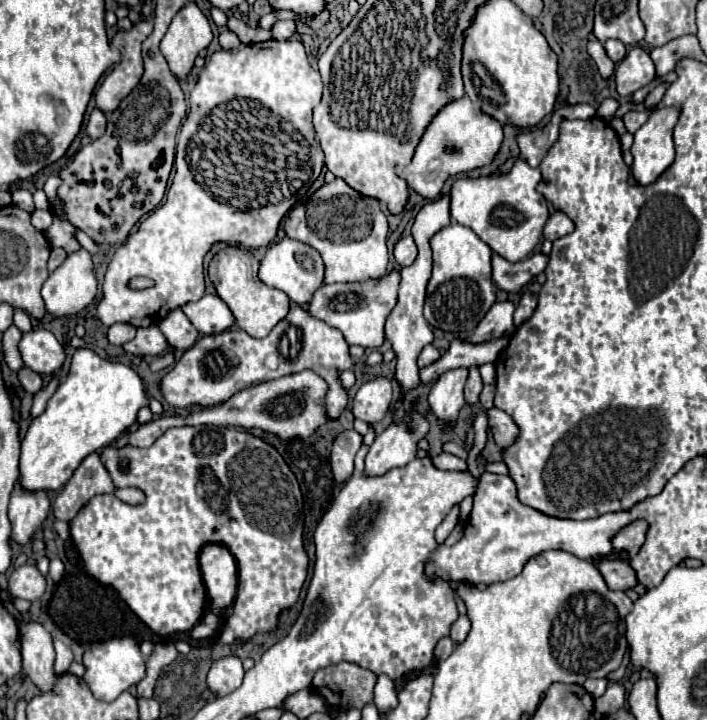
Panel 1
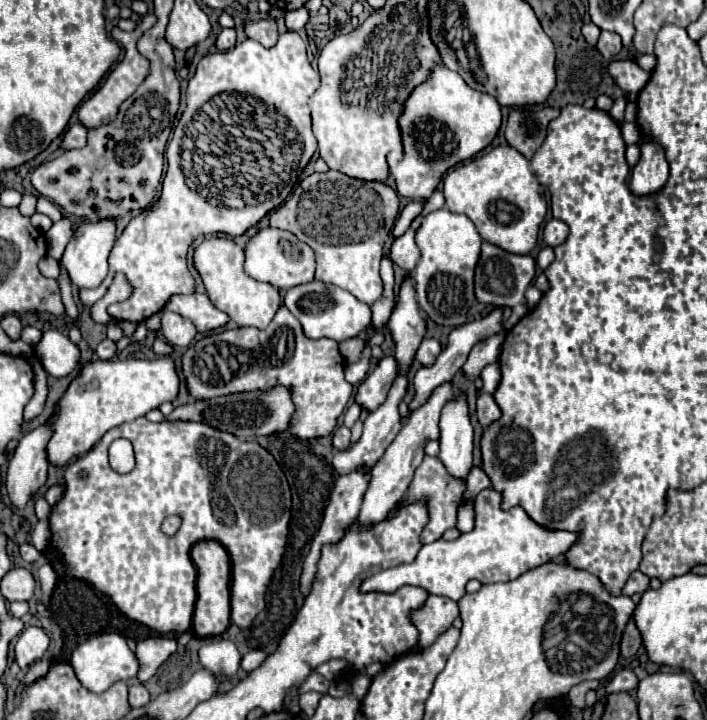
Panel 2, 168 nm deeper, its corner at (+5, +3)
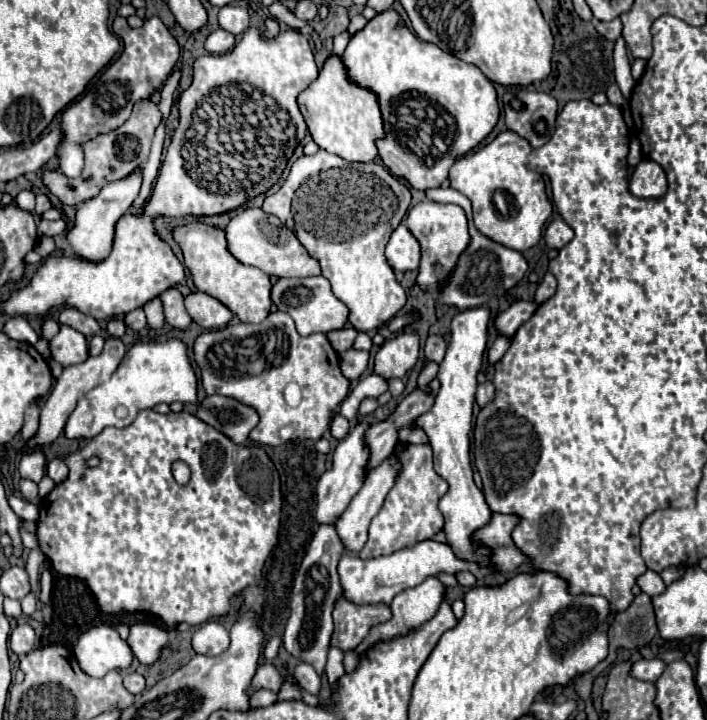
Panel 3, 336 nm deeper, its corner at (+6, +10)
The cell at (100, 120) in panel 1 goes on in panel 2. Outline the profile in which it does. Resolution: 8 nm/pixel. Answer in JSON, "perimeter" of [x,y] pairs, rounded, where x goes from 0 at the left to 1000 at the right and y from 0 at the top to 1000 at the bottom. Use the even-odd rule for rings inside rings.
{"perimeter":[[[110,169],[110,172],[102,172],[93,183],[91,183],[91,192],[88,192],[88,200],[85,206],[88,208],[105,208],[105,206],[119,206],[122,200],[122,192],[124,192],[124,181]]]}

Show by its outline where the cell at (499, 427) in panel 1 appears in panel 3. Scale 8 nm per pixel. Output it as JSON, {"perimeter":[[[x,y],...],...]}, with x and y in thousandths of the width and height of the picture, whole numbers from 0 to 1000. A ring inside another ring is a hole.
{"perimeter":[[[686,529],[675,538],[675,563],[683,565],[700,554],[700,538],[694,529]]]}

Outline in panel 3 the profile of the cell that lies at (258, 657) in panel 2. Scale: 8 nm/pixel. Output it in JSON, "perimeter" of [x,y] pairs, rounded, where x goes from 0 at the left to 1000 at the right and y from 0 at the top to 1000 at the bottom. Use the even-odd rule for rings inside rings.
{"perimeter":[[[385,885],[375,893],[375,897],[372,900],[372,911],[376,915],[382,917],[388,915],[393,908],[393,903],[397,894],[399,885]]]}

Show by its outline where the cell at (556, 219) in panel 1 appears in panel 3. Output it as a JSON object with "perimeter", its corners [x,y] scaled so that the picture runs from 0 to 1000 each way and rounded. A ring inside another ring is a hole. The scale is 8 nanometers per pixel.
{"perimeter":[[[782,304],[771,318],[771,335],[782,346],[793,346],[810,332],[810,318],[796,304]]]}

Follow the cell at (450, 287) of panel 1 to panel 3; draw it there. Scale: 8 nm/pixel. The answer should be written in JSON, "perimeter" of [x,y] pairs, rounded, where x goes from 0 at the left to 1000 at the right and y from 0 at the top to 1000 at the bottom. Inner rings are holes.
{"perimeter":[[[595,279],[579,293],[576,315],[595,340],[595,365],[593,365],[593,379],[590,379],[590,396],[595,399],[595,404],[618,407],[635,390],[638,379],[644,376],[649,351],[655,351],[655,346],[661,346],[661,340],[666,338],[658,293],[649,285]]]}

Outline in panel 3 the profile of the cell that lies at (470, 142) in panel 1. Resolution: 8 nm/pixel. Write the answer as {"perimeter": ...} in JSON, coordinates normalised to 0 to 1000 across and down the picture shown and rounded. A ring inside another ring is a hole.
{"perimeter":[[[556,13],[530,21],[508,46],[496,51],[485,74],[485,85],[494,107],[505,118],[533,129],[545,171],[545,193],[533,196],[536,218],[559,246],[573,249],[584,263],[601,265],[618,260],[618,251],[627,251],[618,249],[618,218],[646,221],[663,213],[703,174],[706,140],[697,115],[672,90],[649,85],[612,60],[595,57],[567,35],[564,21]]]}

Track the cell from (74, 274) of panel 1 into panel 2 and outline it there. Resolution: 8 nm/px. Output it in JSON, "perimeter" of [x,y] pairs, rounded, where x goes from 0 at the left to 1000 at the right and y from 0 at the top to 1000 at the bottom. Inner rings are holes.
{"perimeter":[[[144,303],[136,308],[116,308],[105,317],[102,333],[93,342],[85,372],[93,372],[102,392],[110,400],[139,400],[153,381],[153,353],[164,333],[164,308],[167,303]]]}

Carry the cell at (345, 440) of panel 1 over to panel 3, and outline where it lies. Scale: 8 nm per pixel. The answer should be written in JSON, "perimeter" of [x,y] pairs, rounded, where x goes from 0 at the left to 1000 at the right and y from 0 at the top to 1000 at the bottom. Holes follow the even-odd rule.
{"perimeter":[[[477,574],[468,585],[468,604],[474,610],[485,610],[491,601],[494,601],[494,585]]]}

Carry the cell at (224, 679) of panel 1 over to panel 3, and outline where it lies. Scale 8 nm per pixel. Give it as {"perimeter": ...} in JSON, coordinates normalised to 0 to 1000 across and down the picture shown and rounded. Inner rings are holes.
{"perimeter":[[[290,865],[273,882],[273,901],[276,901],[276,907],[287,907],[293,913],[307,913],[310,907],[321,904],[324,890],[327,890],[324,876],[315,868]]]}

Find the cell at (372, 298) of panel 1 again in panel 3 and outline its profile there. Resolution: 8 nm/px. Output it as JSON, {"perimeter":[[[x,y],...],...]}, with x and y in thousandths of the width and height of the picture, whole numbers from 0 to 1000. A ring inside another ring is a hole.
{"perimeter":[[[431,385],[431,388],[395,388],[383,404],[386,421],[395,432],[403,432],[414,440],[423,465],[443,465],[443,463],[465,463],[474,457],[485,457],[491,449],[491,424],[479,418],[468,407],[468,393],[451,385]]]}

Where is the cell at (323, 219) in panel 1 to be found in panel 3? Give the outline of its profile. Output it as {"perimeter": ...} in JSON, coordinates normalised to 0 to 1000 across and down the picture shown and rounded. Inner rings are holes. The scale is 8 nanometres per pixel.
{"perimeter":[[[451,210],[440,218],[429,215],[426,221],[420,221],[409,238],[406,251],[389,271],[375,274],[369,290],[395,301],[397,310],[403,310],[423,329],[434,351],[451,363],[454,379],[468,390],[474,413],[494,426],[496,451],[505,460],[525,460],[550,449],[573,424],[573,401],[567,399],[567,393],[562,393],[556,374],[547,368],[545,340],[576,296],[579,282],[579,263],[545,232],[533,226],[494,226],[477,215]]]}

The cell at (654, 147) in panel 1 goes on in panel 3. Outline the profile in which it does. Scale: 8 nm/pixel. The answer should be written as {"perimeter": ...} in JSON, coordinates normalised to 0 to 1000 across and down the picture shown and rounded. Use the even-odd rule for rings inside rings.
{"perimeter":[[[909,221],[893,249],[890,249],[890,265],[901,274],[938,274],[943,265],[943,246],[938,240],[938,232],[926,226],[924,221]]]}

